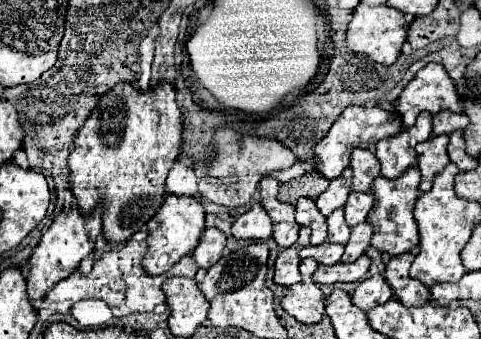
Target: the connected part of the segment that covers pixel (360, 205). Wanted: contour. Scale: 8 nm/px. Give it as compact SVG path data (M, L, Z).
M350 192L350 198L348 198L346 206L344 206L348 226L352 228L352 226L364 222L372 206L374 206L374 196L372 196L372 192L364 192L364 194Z

